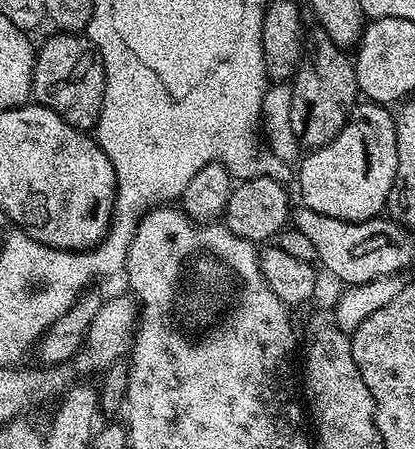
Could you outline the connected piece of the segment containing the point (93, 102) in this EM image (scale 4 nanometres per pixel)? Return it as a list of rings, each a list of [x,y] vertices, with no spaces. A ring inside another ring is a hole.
[[[53,33],[42,47],[40,44],[36,48],[35,54],[32,98],[72,127],[92,132],[97,126],[105,92],[103,61],[92,41],[81,33]]]

